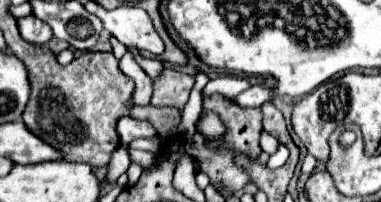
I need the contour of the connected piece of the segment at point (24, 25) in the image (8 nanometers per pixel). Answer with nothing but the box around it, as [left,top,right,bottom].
[18,16,54,44]

